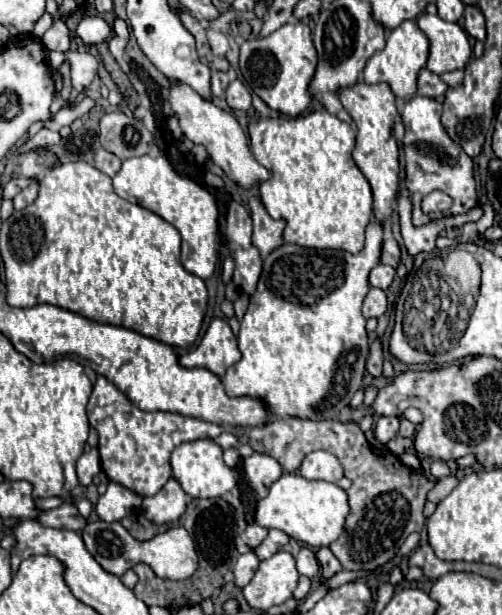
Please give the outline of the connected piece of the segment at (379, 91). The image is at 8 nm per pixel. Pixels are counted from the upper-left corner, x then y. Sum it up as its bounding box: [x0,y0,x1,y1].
[338,82,399,226]

